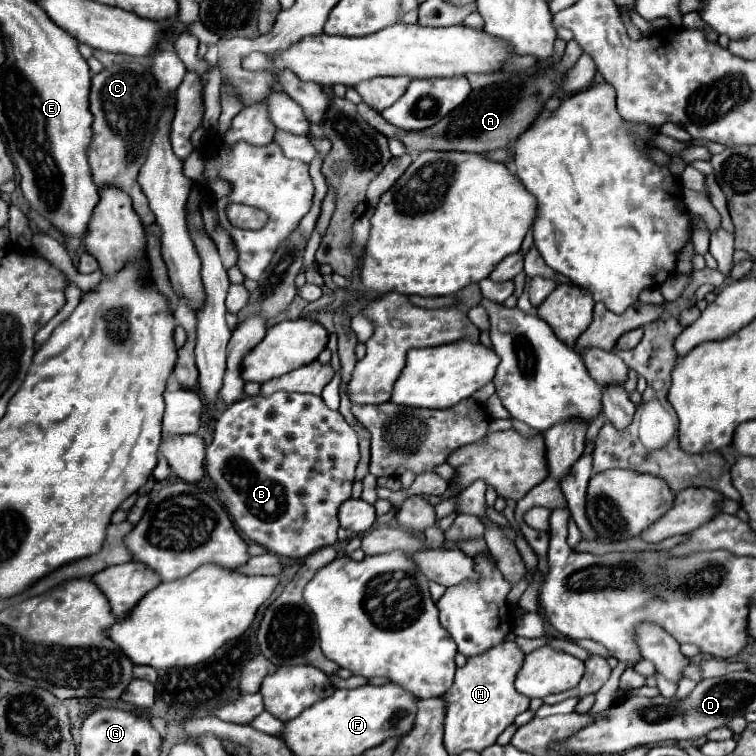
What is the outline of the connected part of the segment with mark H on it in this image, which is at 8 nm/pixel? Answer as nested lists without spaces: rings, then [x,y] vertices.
[[[503,641],[487,651],[487,655],[469,657],[465,667],[457,669],[453,687],[445,693],[447,717],[443,745],[449,755],[461,755],[463,751],[481,753],[497,741],[497,737],[515,721],[515,717],[529,709],[529,699],[515,691],[515,675],[523,667],[525,653],[515,641]]]

